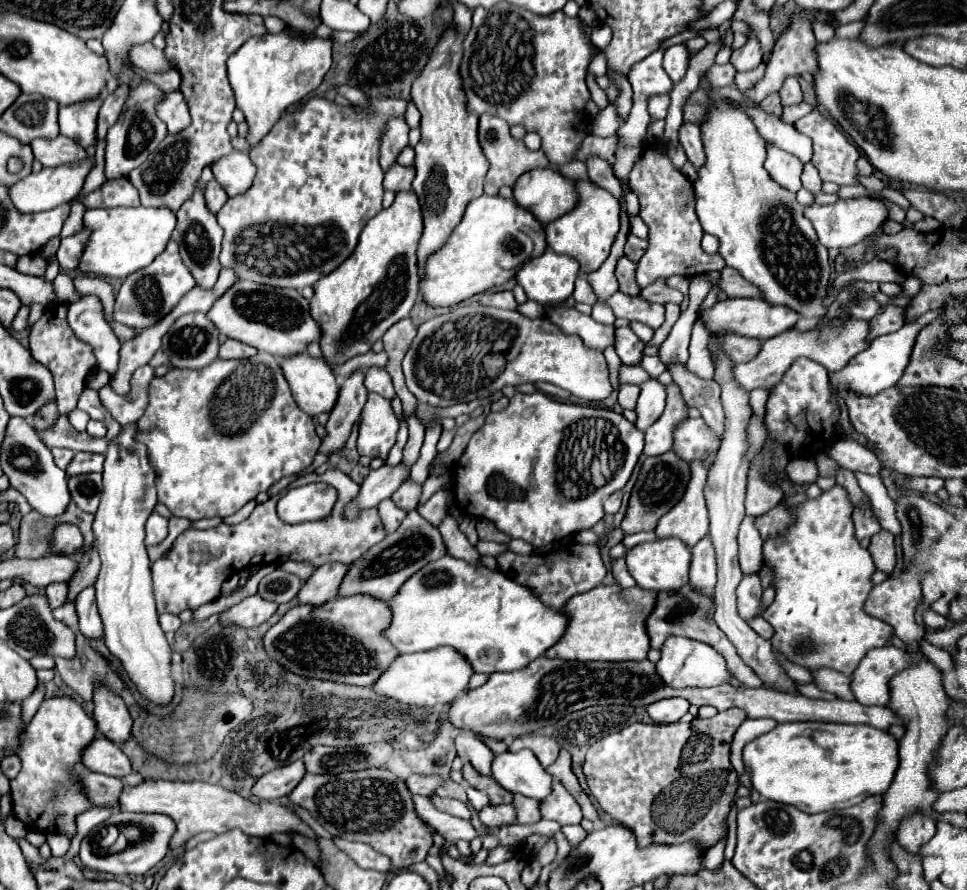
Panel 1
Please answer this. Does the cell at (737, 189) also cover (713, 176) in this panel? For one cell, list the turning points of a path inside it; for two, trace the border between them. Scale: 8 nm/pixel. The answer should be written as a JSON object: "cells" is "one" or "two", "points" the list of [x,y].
{"cells":"one","points":[[723,186]]}

